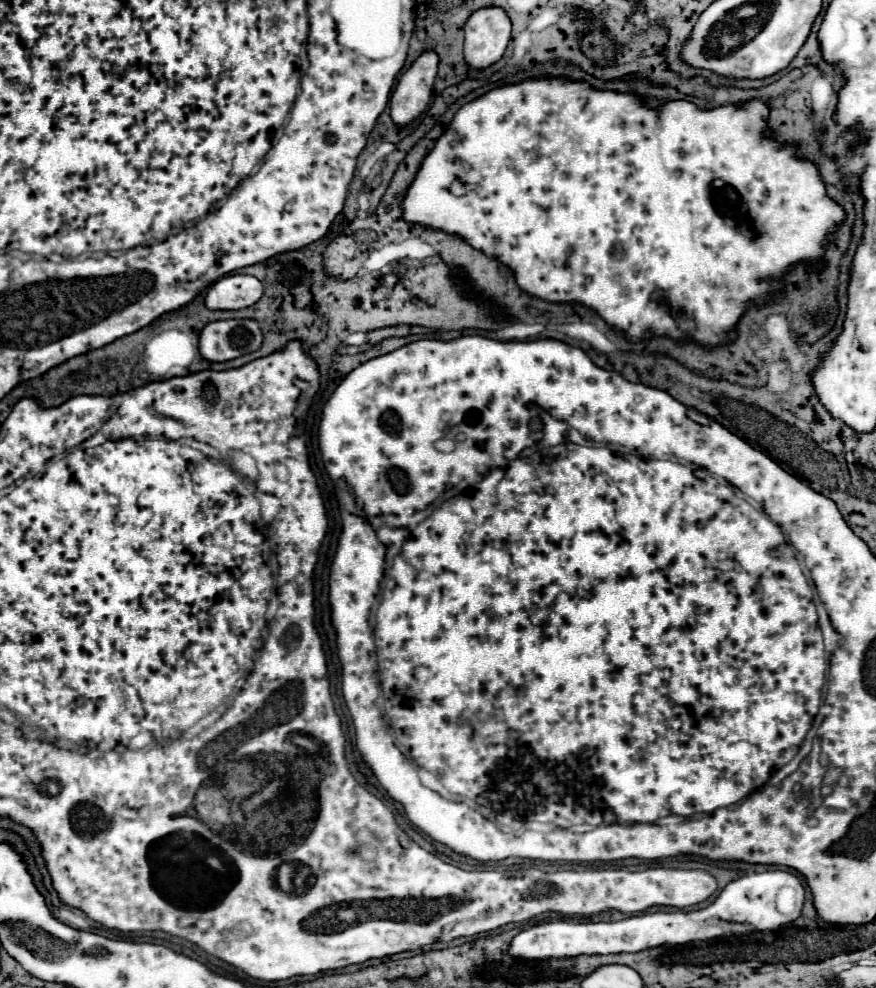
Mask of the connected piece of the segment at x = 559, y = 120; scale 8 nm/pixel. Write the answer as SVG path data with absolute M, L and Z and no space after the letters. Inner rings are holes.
M540 78L540 80L528 80L528 82L522 82L522 84L502 86L502 88L490 90L490 92L484 94L482 98L478 98L478 100L474 100L474 102L470 102L470 104L466 104L466 106L462 106L462 108L458 110L458 114L456 114L456 118L454 118L454 122L452 122L452 130L446 132L446 134L438 140L438 144L434 146L434 150L424 158L424 164L422 164L420 172L416 174L414 182L410 184L410 188L408 188L408 192L406 192L404 200L402 200L404 220L408 220L410 224L422 224L422 226L426 226L426 228L434 228L434 230L442 230L442 232L448 232L448 234L458 234L458 236L462 236L470 246L482 250L482 252L488 254L488 256L496 256L496 258L502 260L506 266L510 266L510 268L514 270L514 274L516 274L518 286L520 286L524 292L528 292L528 294L532 294L532 296L538 296L538 298L544 298L544 300L548 300L548 302L580 302L580 304L586 304L586 306L598 310L598 314L600 314L610 326L614 326L616 330L624 332L628 340L638 342L638 340L642 340L642 338L654 334L654 336L672 336L672 338L680 338L680 340L694 340L694 342L700 342L700 344L704 344L704 346L724 344L726 340L732 340L732 338L734 338L734 324L738 324L738 320L740 320L740 316L744 314L744 310L746 310L752 302L764 302L764 300L768 300L768 292L770 292L770 290L778 290L778 288L782 286L780 276L788 270L790 264L800 262L800 260L812 260L812 262L816 262L818 258L824 256L824 246L826 246L828 234L834 232L834 230L838 228L838 224L844 220L844 210L842 210L832 198L828 198L826 188L824 188L824 182L822 182L822 178L820 178L820 174L818 174L818 170L816 170L816 164L810 162L810 160L798 160L792 146L780 144L780 142L776 142L774 138L764 138L764 136L762 136L762 132L764 132L764 128L766 128L766 116L768 116L768 108L766 108L766 104L760 102L760 100L750 100L750 102L746 102L744 106L732 106L732 104L730 104L730 106L720 106L720 108L710 110L710 112L702 112L702 110L698 110L694 104L684 102L684 100L678 100L678 102L668 102L668 104L666 104L662 110L658 110L658 112L652 112L652 110L646 108L646 106L640 102L640 98L634 96L634 94L616 94L616 92L610 92L610 90L600 92L600 90L592 90L586 82L576 82L576 84L574 84L574 82L560 82L560 80L546 80L546 78ZM454 178L460 178L460 180L466 184L466 188L468 188L466 194L464 194L462 198L456 198L456 196L450 192L450 184L452 184ZM654 288L658 288L658 290L664 292L664 298L666 298L668 306L658 306L658 302L652 298ZM672 312L684 312L686 318L690 320L690 330L682 328L682 326L676 322L676 318L672 316Z

